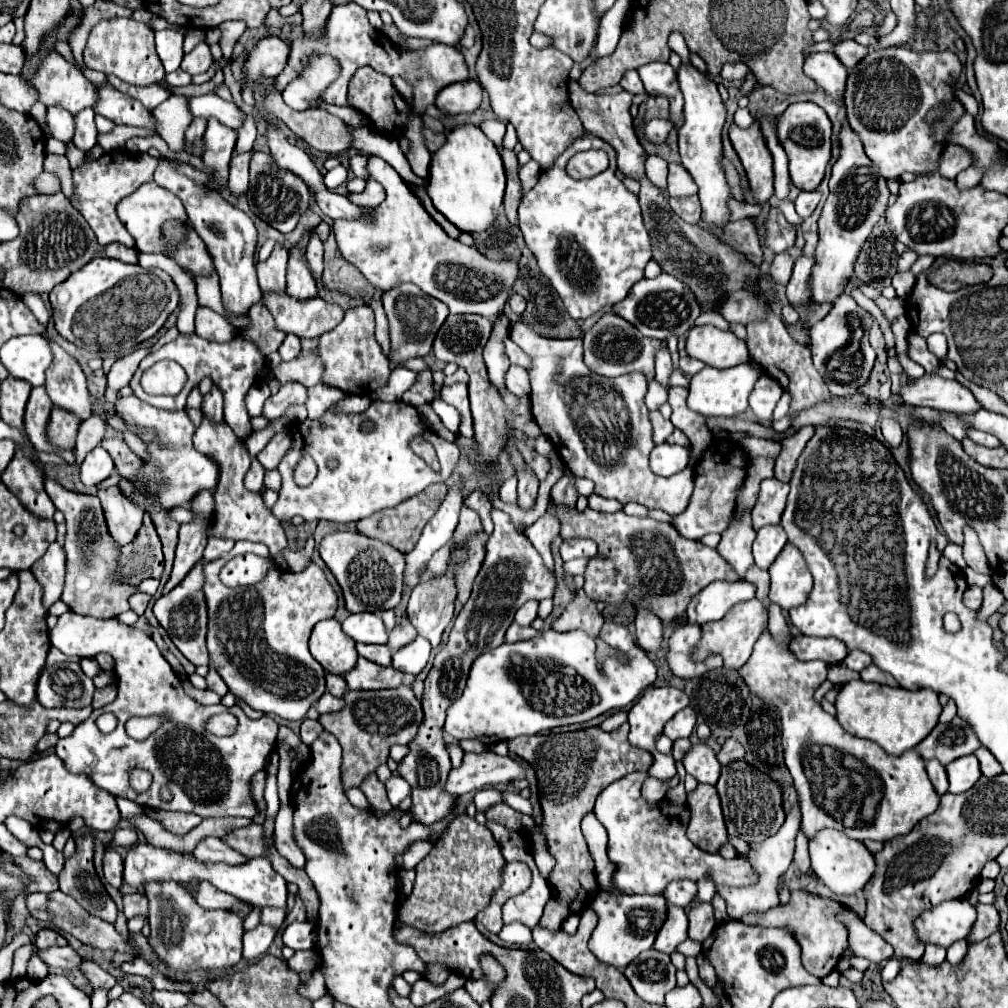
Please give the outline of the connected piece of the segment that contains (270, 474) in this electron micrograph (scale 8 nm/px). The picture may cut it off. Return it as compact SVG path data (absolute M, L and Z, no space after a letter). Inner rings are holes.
M274 469L274 471L266 471L266 477L264 477L264 489L278 491L280 488L281 475L278 475L278 469Z

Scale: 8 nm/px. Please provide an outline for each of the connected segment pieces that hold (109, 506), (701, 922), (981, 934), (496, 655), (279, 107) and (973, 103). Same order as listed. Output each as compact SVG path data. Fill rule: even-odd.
M118 485L100 489L98 497L104 507L110 535L114 537L114 541L120 547L124 547L126 543L130 543L134 539L134 535L138 533L138 529L142 525L142 513L144 513L142 507L138 507L126 495L122 495Z
M700 901L694 903L688 909L688 921L690 921L690 925L688 925L688 937L692 941L702 943L704 939L708 939L708 935L716 927L712 905L710 903L700 903Z
M976 903L976 921L974 921L974 927L970 929L970 939L968 941L972 943L972 941L986 939L994 931L998 931L998 925L1000 925L1000 917L998 917L996 907Z
M604 623L598 639L624 653L628 661L608 655L602 665L596 657L594 637L584 631L558 633L554 629L542 631L538 639L502 643L502 647L478 655L470 667L464 693L446 711L444 729L458 741L478 739L492 747L498 741L590 721L610 709L630 705L654 683L656 667L622 623Z
M270 93L264 99L266 113L272 119L278 119L288 125L302 141L310 147L324 151L328 155L336 155L348 151L350 137L346 133L346 123L324 109L308 109L308 111L294 111L286 107L280 93Z
M959 88L955 89L954 95L956 95L956 98L960 102L962 102L966 111L968 111L967 113L969 113L973 117L975 117L978 114L979 105L972 95L965 93Z

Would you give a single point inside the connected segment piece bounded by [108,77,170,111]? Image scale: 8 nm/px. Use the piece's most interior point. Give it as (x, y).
(151, 96)

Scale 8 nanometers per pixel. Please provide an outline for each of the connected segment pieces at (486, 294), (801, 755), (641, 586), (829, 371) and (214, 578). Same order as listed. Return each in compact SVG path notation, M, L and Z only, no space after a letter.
M370 157L368 171L372 179L384 185L386 199L374 209L376 223L362 219L334 223L342 257L356 265L380 291L388 291L400 283L414 283L424 293L446 303L450 313L476 313L488 319L498 317L510 297L514 279L518 279L518 263L492 261L476 247L466 247L448 237L384 159Z
M766 633L754 645L754 653L750 661L738 669L738 675L744 679L750 693L778 709L778 717L782 721L784 759L794 779L794 789L798 793L804 833L808 835L808 839L812 839L818 833L818 829L834 827L856 841L874 839L882 843L910 833L918 821L922 821L924 817L936 811L940 801L940 797L934 793L934 787L926 775L924 759L918 759L918 753L914 749L896 757L886 755L876 743L870 743L866 739L858 739L846 733L836 721L836 717L828 715L822 709L822 705L814 699L814 691L820 687L820 683L826 681L826 671L828 671L826 663L798 661L786 647L782 647L780 643L774 643L774 639Z
M552 501L552 507L558 513L560 523L562 523L562 533L560 533L562 539L570 539L570 535L574 535L574 537L592 539L598 545L598 553L602 557L592 559L586 573L584 573L584 579L586 579L584 591L594 601L606 601L612 605L622 605L624 601L628 601L632 605L640 603L642 607L648 607L650 611L654 611L662 621L672 623L686 613L686 607L688 607L692 595L696 595L708 583L712 583L716 579L726 579L726 581L738 579L738 575L734 575L734 571L730 571L730 565L726 563L726 559L722 559L722 555L718 555L716 549L712 549L700 541L692 541L692 539L682 537L672 527L672 523L660 523L660 521L654 521L650 517L630 517L624 511L600 513L600 511L594 511L590 507L586 507L584 511L570 507L570 511L566 511L564 507L556 507L554 501Z
M840 295L834 301L828 315L810 327L810 351L814 367L824 377L828 391L836 397L856 395L858 387L868 381L868 375L874 367L876 353L868 343L870 317L864 315L862 319L862 315L858 313L868 313L868 311L858 307L850 295Z
M228 553L204 565L210 663L238 701L262 713L302 721L326 691L326 673L310 655L308 639L318 621L334 617L336 593L316 563L302 573L274 569L256 585L230 589L218 577L226 561Z

